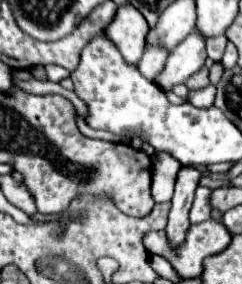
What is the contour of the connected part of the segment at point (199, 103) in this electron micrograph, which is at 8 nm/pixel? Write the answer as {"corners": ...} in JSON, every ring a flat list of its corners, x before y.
{"corners":[[210,84,202,90,190,92,190,104,194,104,196,108,210,108,214,106,214,96,216,96,216,88]]}

